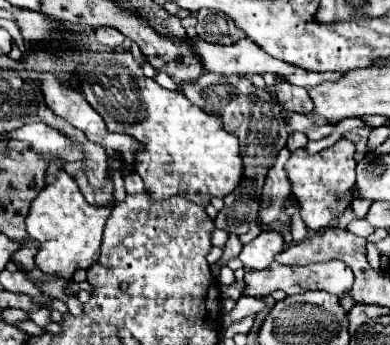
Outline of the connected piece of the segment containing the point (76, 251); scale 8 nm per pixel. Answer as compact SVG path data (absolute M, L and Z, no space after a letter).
M60 171L56 181L52 185L46 185L38 193L26 219L30 237L40 243L36 267L42 269L46 275L70 279L76 269L88 269L90 265L94 265L100 255L100 241L112 207L114 203L108 203L104 207L90 205L80 193L76 181L66 171Z

